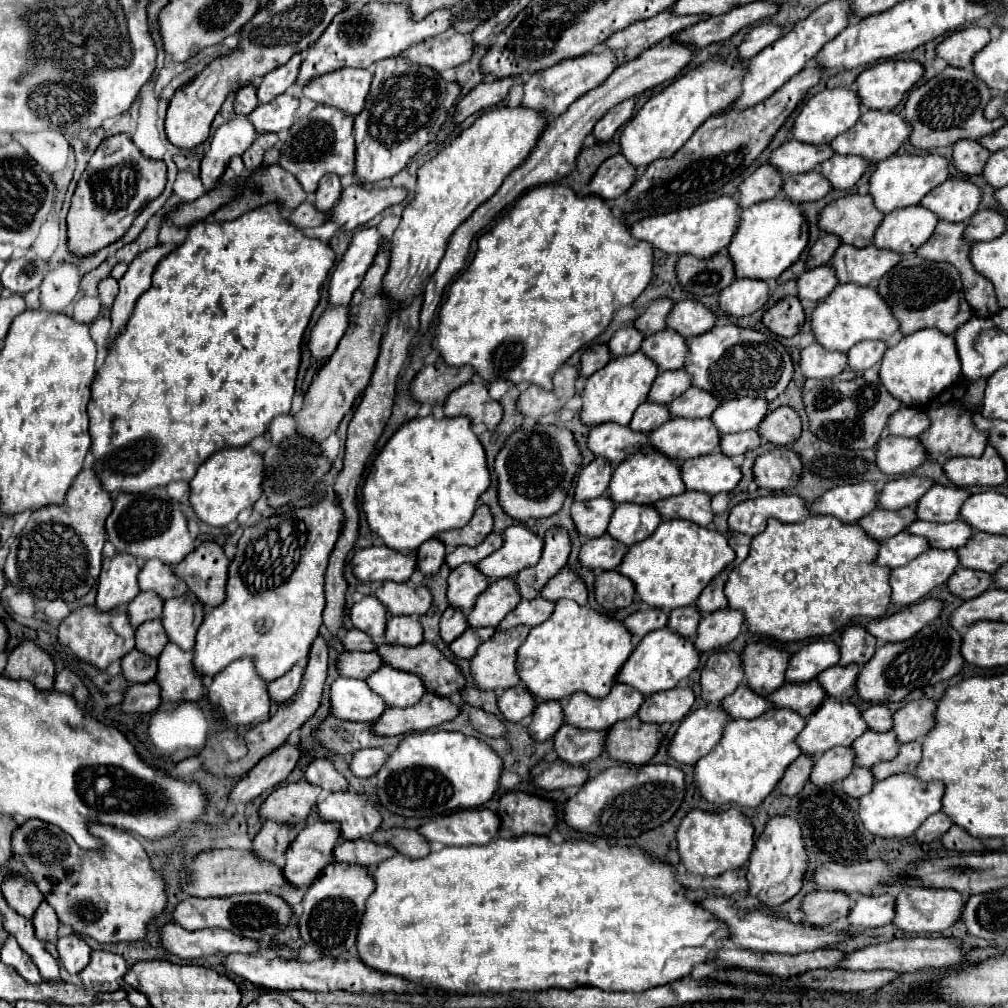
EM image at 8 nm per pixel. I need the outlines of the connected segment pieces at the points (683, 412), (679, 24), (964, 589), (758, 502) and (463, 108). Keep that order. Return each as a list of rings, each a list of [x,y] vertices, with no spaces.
[[[691,386],[683,396],[675,398],[669,404],[673,418],[707,418],[715,412],[719,406],[719,398],[715,398],[711,392],[705,392],[697,386]]]
[[[663,10],[649,20],[635,22],[631,26],[611,34],[603,42],[603,46],[613,52],[619,52],[623,56],[623,60],[627,62],[627,60],[637,58],[647,48],[659,44],[663,38],[669,38],[703,18],[707,18],[707,16],[673,16],[669,10]]]
[[[957,568],[957,572],[951,576],[949,590],[955,596],[961,596],[963,600],[971,600],[985,590],[989,590],[993,584],[993,574],[989,572],[979,572],[971,568]]]
[[[771,494],[733,506],[729,514],[729,528],[735,532],[757,536],[765,530],[769,518],[777,518],[781,522],[801,522],[807,516],[809,510],[801,496]]]
[[[511,76],[501,78],[501,80],[493,80],[493,82],[481,82],[457,104],[455,122],[461,124],[467,116],[471,116],[479,110],[497,106],[509,94],[509,88],[511,88]]]

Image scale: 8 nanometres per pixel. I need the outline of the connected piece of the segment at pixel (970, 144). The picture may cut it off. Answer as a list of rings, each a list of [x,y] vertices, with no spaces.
[[[959,140],[953,146],[953,162],[963,176],[981,174],[989,156],[991,152],[983,148],[977,140]]]

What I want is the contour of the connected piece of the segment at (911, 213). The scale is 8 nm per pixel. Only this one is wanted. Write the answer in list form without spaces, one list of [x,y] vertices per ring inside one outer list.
[[[925,206],[899,208],[889,212],[875,232],[873,244],[899,254],[915,252],[933,234],[939,218]]]

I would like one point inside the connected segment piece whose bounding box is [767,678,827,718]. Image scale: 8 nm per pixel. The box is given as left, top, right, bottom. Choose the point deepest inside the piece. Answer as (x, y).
(804, 699)

